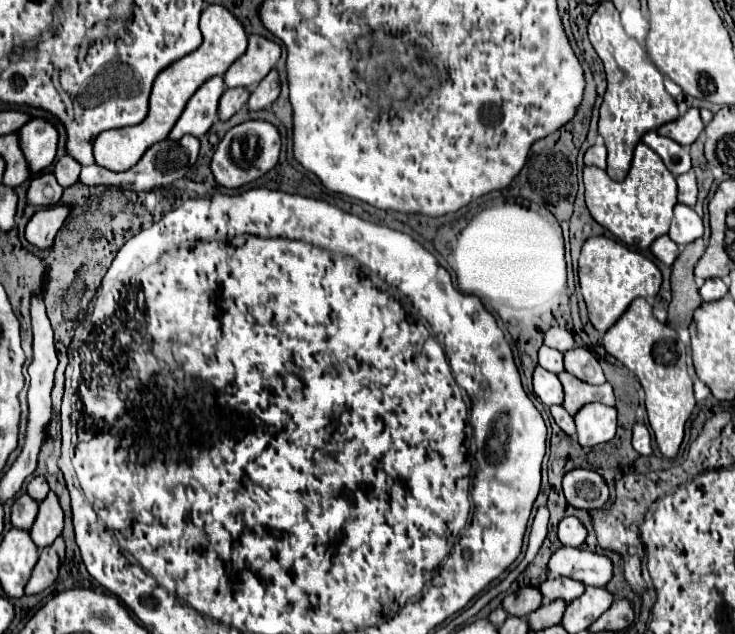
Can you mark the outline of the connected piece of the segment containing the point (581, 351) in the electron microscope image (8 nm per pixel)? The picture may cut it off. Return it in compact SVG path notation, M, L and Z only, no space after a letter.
M576 347L576 349L566 351L564 353L564 369L586 383L592 383L592 385L606 383L600 363L586 347Z

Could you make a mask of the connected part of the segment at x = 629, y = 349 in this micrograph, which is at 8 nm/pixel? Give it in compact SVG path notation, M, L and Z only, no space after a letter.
M634 299L626 313L616 321L616 325L606 331L602 345L612 357L624 363L640 379L640 385L646 393L644 405L648 413L648 423L654 431L658 449L666 457L676 457L684 439L686 419L696 407L692 381L686 369L684 343L678 339L674 329L656 321L656 317L652 315L652 307L646 303L646 299Z

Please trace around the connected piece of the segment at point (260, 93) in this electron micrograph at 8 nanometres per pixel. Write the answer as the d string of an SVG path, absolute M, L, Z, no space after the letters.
M270 71L270 73L258 83L258 87L250 93L248 111L260 111L260 109L270 107L270 105L276 101L278 93L280 93L278 73L276 73L276 71Z

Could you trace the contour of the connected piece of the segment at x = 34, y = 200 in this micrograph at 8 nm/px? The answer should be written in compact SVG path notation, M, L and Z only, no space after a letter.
M52 173L36 175L36 177L32 177L30 187L26 191L26 203L34 205L34 207L50 207L60 201L62 191L64 189L54 181Z

